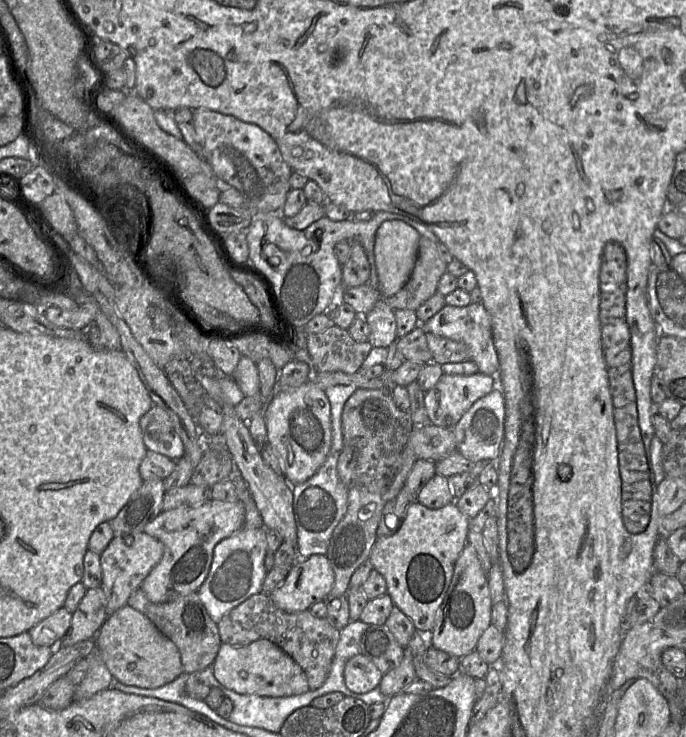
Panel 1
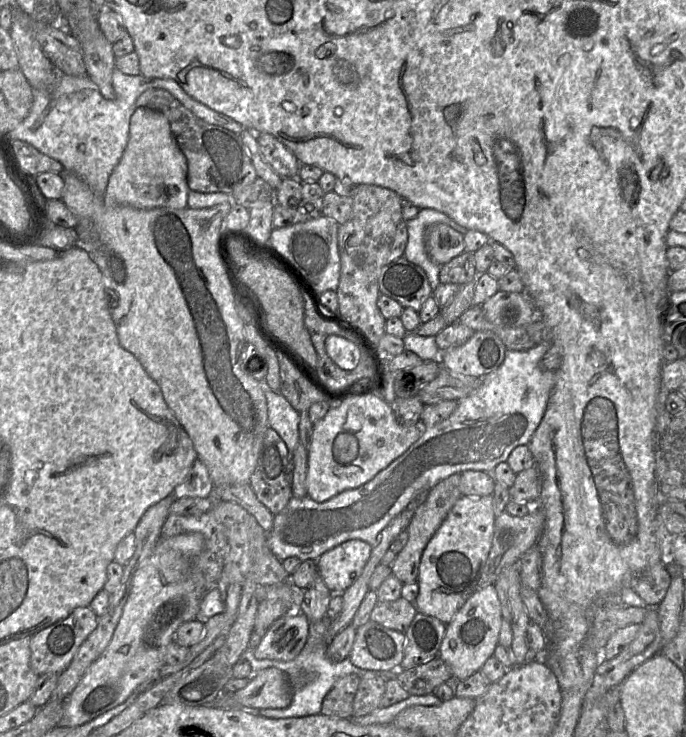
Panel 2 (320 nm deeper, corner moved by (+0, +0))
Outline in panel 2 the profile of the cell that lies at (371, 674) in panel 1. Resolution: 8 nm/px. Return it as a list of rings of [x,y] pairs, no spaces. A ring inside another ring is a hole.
[[[369,620],[356,630],[350,660],[354,666],[376,672],[400,668],[405,646],[405,633]]]

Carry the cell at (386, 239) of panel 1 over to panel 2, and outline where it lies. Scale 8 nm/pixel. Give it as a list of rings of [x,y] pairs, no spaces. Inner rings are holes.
[[[432,224],[425,232],[425,249],[430,259],[444,265],[465,252],[461,233],[444,224]]]

